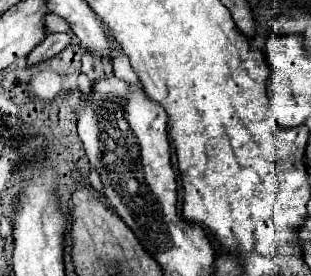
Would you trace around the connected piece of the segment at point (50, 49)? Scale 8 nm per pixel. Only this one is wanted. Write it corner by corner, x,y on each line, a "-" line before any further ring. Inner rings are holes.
49,34
39,46
33,48
33,52
27,56
27,66
39,64
43,60
49,60
57,56
63,48
71,44
71,34

